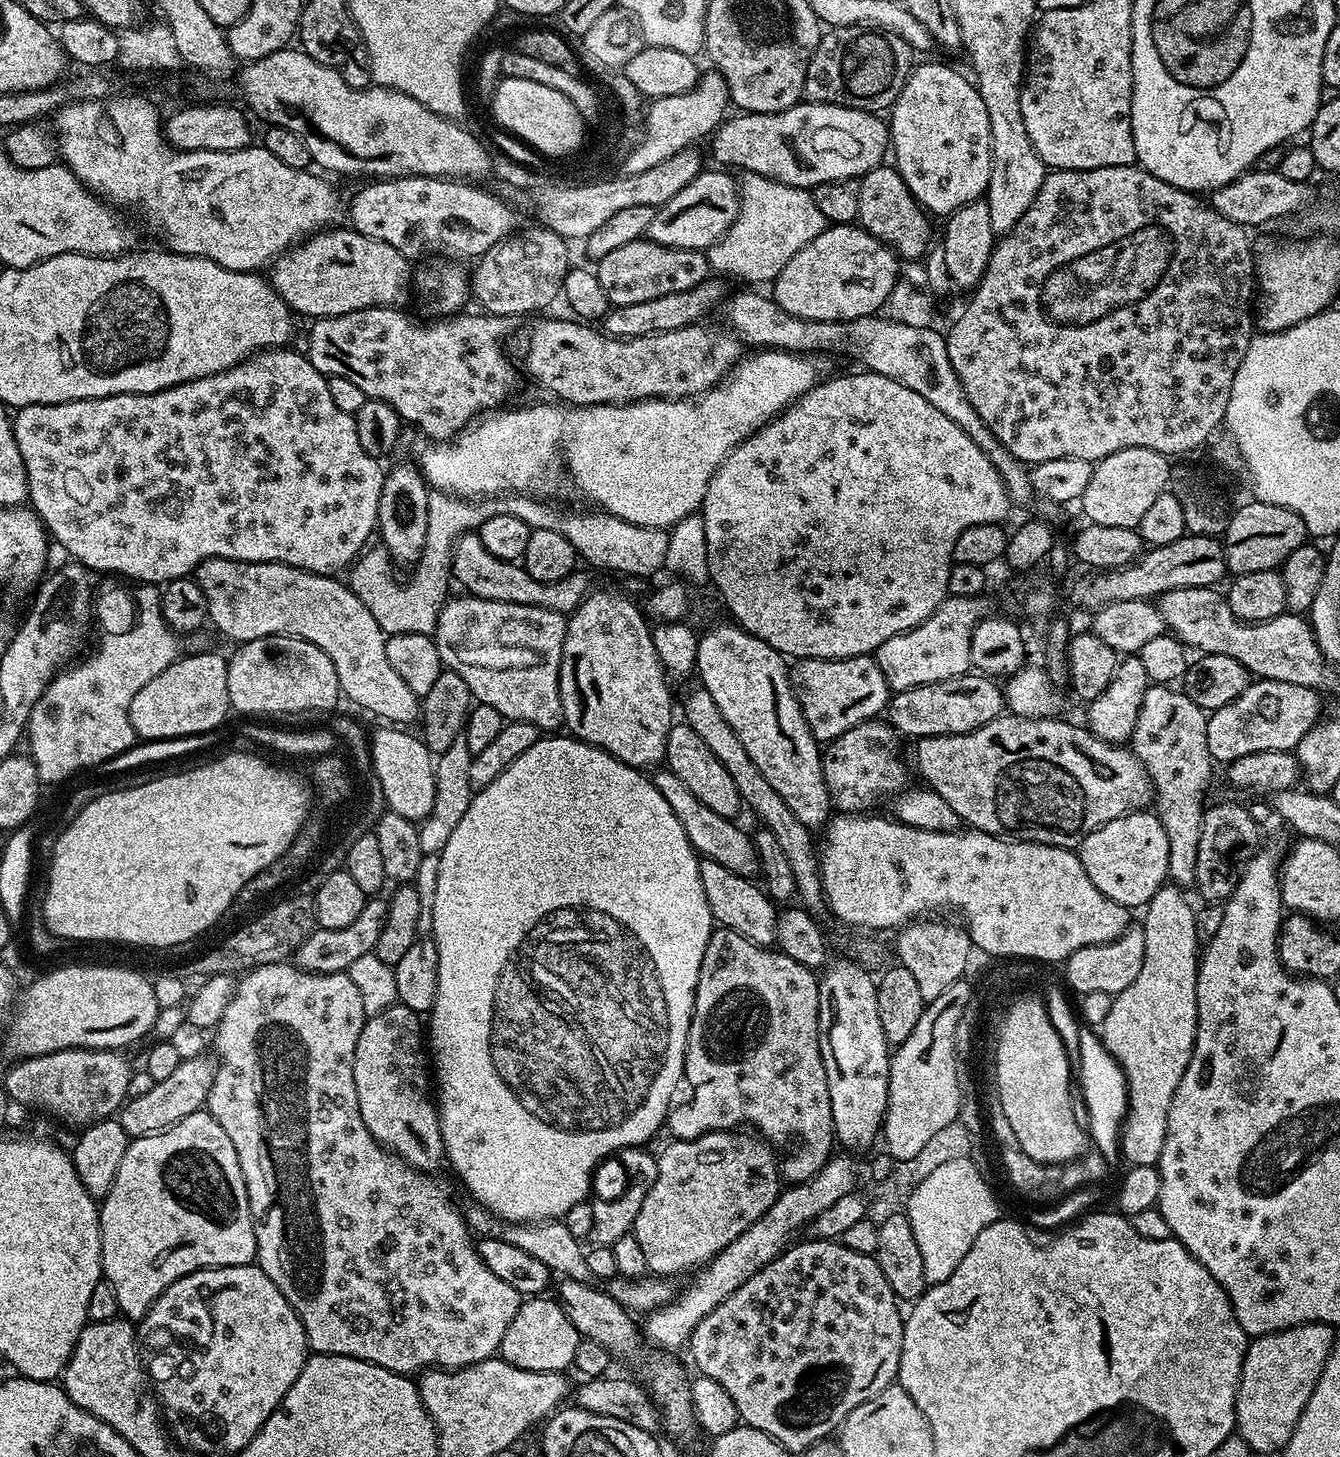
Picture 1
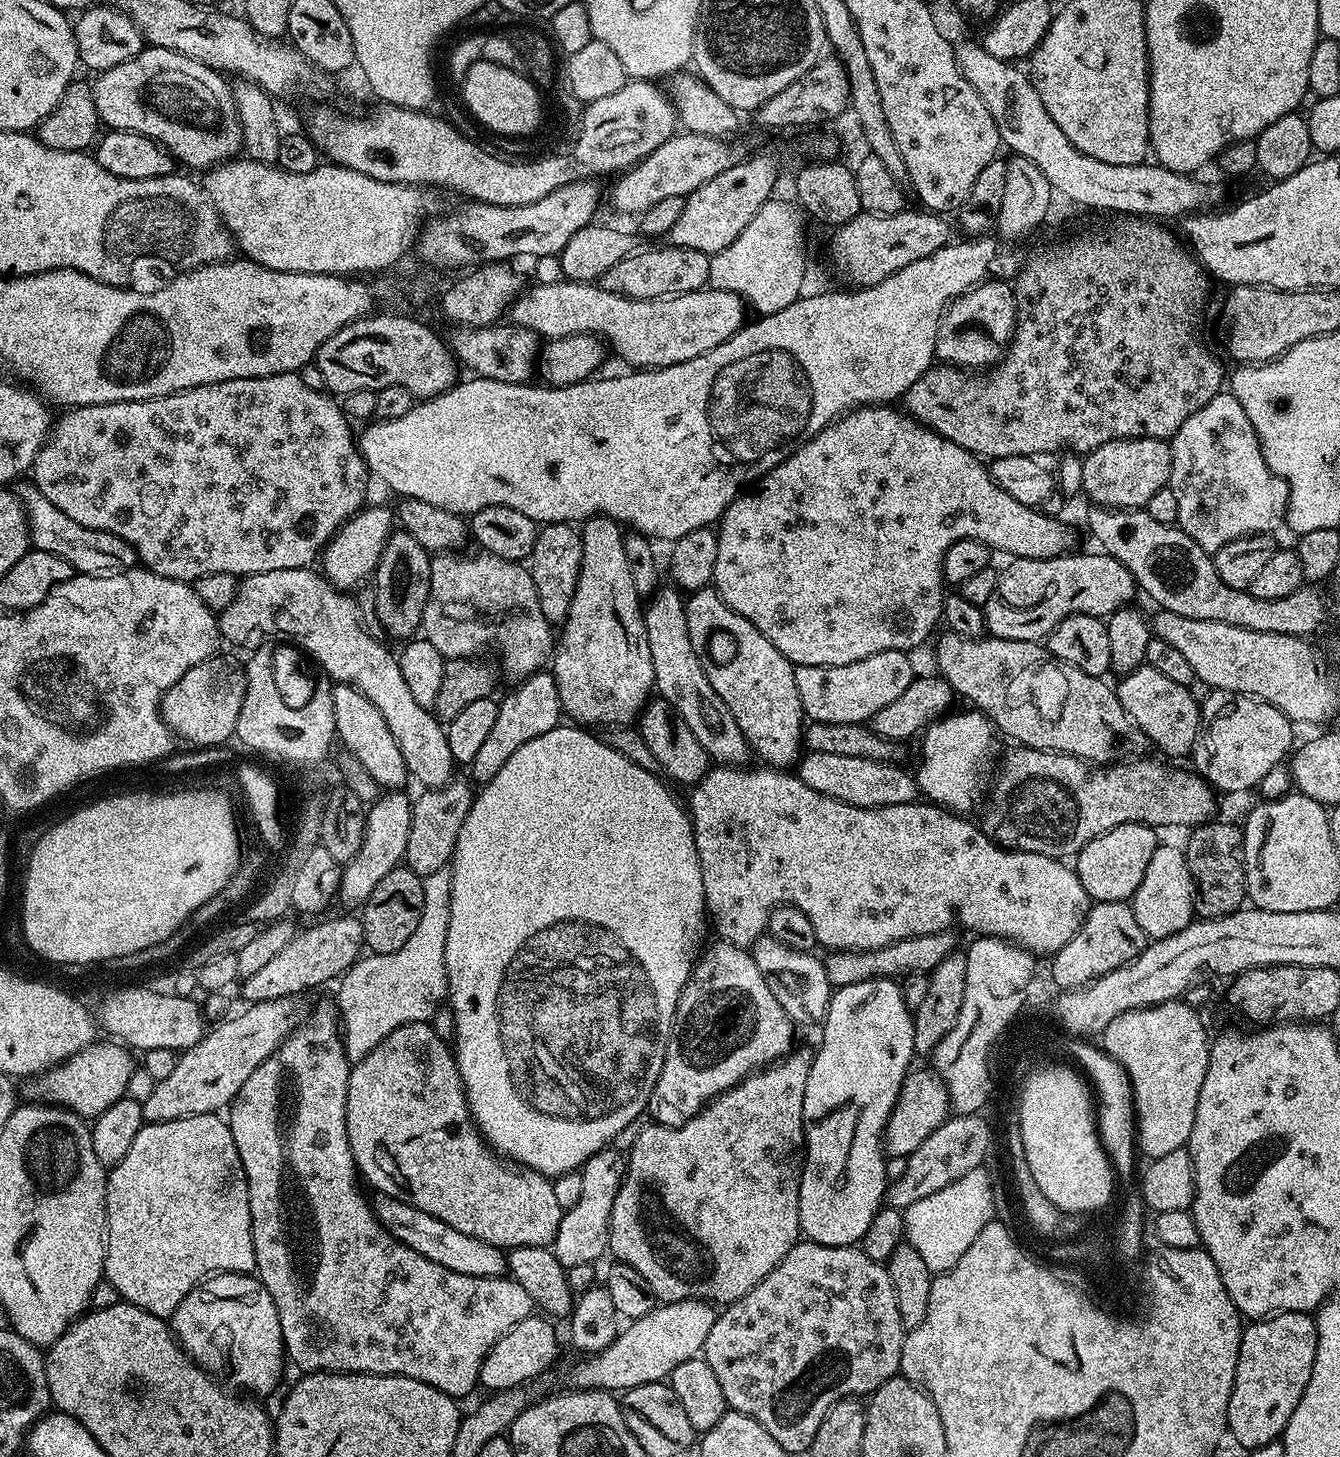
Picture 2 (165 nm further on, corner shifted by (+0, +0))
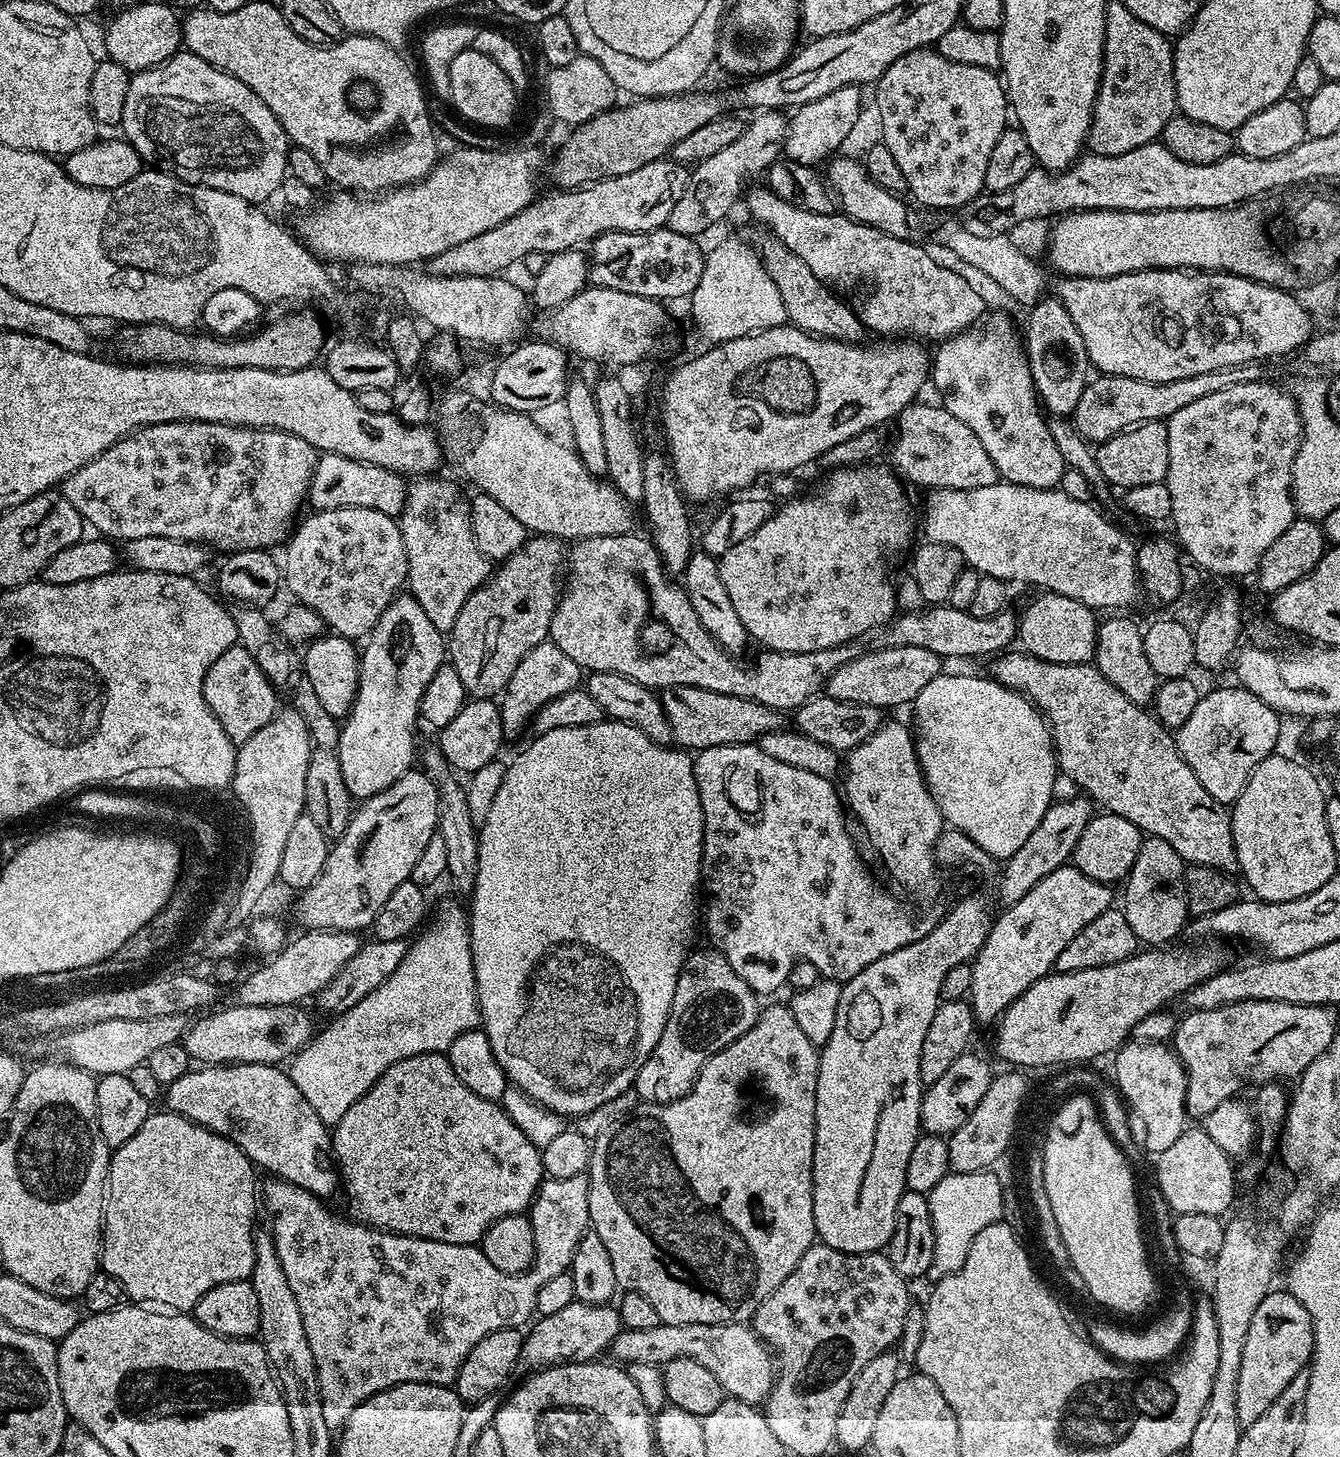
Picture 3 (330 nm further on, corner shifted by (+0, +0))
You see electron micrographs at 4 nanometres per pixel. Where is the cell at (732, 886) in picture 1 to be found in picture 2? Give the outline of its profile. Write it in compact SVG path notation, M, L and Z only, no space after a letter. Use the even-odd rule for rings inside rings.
M767 934L761 936L750 951L758 970L762 970L762 978L766 978L766 986L770 986L770 994L778 998L782 1010L786 1010L793 1022L800 1025L823 1021L834 989L821 957L816 957L812 952L794 950Z

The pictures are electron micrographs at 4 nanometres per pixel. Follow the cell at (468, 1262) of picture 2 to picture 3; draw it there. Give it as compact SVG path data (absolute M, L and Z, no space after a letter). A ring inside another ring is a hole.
M214 1064L196 1066L178 1082L167 1085L167 1111L177 1112L190 1122L234 1142L257 1169L268 1171L269 1177L285 1180L310 1194L321 1198L329 1198L338 1192L338 1168L334 1163L332 1138L329 1125L314 1114L310 1102L302 1098L302 1090L294 1086L283 1067L274 1064Z

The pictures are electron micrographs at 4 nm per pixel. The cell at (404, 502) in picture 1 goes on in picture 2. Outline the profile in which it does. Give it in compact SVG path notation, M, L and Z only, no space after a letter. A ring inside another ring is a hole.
M393 531L382 550L382 558L374 573L376 588L376 613L381 629L389 632L399 642L415 637L421 631L422 614L426 610L426 598L430 594L430 566L432 556L409 532Z

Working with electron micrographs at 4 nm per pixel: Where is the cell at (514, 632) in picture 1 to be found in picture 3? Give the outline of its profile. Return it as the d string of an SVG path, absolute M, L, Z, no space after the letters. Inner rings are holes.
M436 474L417 476L407 485L406 502L398 523L408 563L407 591L436 629L447 634L452 631L458 610L468 595L483 588L492 575L494 564L474 542L469 497L460 493L458 485L438 477Z

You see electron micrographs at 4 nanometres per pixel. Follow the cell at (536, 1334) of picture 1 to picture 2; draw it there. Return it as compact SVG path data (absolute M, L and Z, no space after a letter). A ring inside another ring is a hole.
M533 1314L518 1322L514 1330L506 1330L506 1334L502 1334L502 1338L498 1338L494 1346L490 1346L490 1354L486 1354L482 1362L479 1387L488 1388L484 1390L489 1393L501 1392L525 1384L530 1378L549 1371L560 1352L560 1340L556 1337L556 1328L551 1323L555 1324L543 1315Z

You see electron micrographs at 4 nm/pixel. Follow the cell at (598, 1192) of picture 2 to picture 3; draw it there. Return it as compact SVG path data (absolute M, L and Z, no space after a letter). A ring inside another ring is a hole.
M587 1175L574 1178L560 1178L554 1180L545 1178L540 1182L540 1189L536 1192L530 1205L530 1219L534 1230L534 1242L536 1243L536 1260L524 1272L518 1275L502 1274L502 1270L487 1260L486 1254L475 1244L451 1244L450 1242L438 1242L437 1240L422 1240L414 1236L401 1236L395 1232L385 1232L378 1228L357 1222L355 1219L343 1220L335 1216L327 1208L321 1197L310 1194L298 1186L294 1186L285 1180L275 1178L265 1179L262 1184L262 1208L268 1211L268 1224L274 1242L274 1250L278 1252L278 1262L282 1262L282 1270L286 1273L286 1282L290 1282L290 1290L294 1290L294 1298L298 1301L298 1310L302 1310L302 1326L306 1326L306 1342L310 1342L310 1351L314 1353L314 1366L318 1370L318 1386L322 1398L322 1415L326 1418L326 1426L333 1430L344 1427L346 1418L364 1400L370 1399L374 1394L385 1392L399 1384L409 1382L422 1382L423 1384L443 1384L452 1386L456 1383L456 1375L470 1350L486 1338L494 1330L503 1328L520 1328L527 1325L533 1319L536 1312L536 1299L538 1290L550 1282L550 1278L558 1278L558 1274L569 1271L572 1259L576 1253L578 1242L584 1233L589 1231L590 1202L588 1201Z

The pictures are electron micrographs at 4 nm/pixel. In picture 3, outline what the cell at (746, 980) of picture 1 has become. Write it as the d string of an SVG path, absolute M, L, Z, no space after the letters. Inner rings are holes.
M704 946L701 952L696 951L689 951L685 955L678 982L674 986L674 998L668 1011L666 1026L662 1030L662 1038L658 1038L658 1044L654 1046L646 1062L642 1062L636 1075L634 1089L641 1101L668 1104L682 1098L692 1089L692 1083L698 1078L705 1062L718 1054L718 1050L730 1046L730 1042L742 1038L742 1034L746 1034L746 1030L750 1030L750 1026L754 1026L754 1022L760 1017L762 1004L756 1001L759 1000L758 994L750 986L746 986L746 982L742 982L738 974L734 974L723 954L711 946Z

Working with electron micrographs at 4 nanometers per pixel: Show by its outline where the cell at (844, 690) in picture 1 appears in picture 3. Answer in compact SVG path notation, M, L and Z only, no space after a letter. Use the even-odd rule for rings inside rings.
M918 646L877 647L875 651L865 651L850 662L838 666L838 670L834 670L834 674L830 674L828 679L827 695L832 696L835 700L845 700L846 702L887 710L887 708L896 708L899 704L911 705L916 695L933 678L941 675L941 657L935 656L933 652L925 648Z

